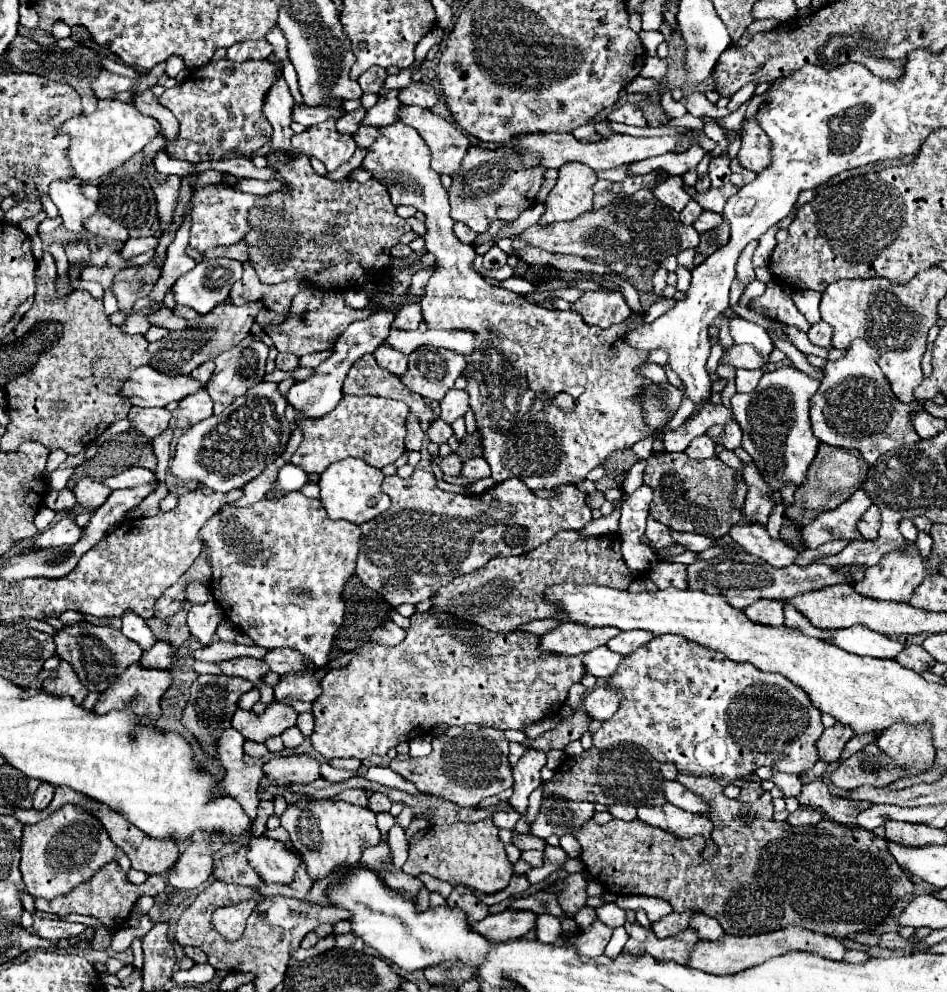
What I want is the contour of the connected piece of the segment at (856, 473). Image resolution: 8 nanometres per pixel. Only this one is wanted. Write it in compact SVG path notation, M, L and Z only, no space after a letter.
M820 444L818 454L814 458L814 464L808 470L806 482L802 488L796 490L794 504L786 512L788 518L792 518L792 522L796 526L806 526L812 520L812 516L818 516L824 510L838 508L842 502L846 502L852 496L852 492L862 488L866 474L868 474L868 464L856 452L842 450L842 448L828 446L828 444Z

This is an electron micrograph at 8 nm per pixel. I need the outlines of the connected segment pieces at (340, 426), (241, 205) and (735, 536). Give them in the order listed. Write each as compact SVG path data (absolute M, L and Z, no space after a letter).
M344 396L340 404L322 418L298 418L302 430L302 444L292 456L292 464L302 468L306 474L322 474L330 464L340 462L348 456L362 458L374 468L394 464L406 448L406 416L408 406L404 402L382 398L382 396Z
M230 186L222 188L202 188L192 196L192 230L190 230L190 246L198 252L206 252L218 246L230 246L236 242L242 242L244 236L250 232L248 216L250 208L260 200L262 196L256 194L244 194Z
M742 524L742 526L732 526L728 536L738 544L744 552L754 554L762 558L764 562L772 566L788 566L794 562L798 552L794 548L788 548L782 540L772 540L766 532L764 526L760 524Z

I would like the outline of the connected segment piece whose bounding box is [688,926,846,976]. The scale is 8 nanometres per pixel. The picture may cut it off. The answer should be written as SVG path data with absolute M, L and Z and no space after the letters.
M788 926L782 928L778 932L766 932L766 934L754 934L754 936L728 936L724 934L718 940L698 940L696 948L690 952L688 956L688 966L690 968L698 968L704 970L708 974L734 974L746 968L752 968L772 956L780 956L786 954L790 950L808 950L808 952L816 952L824 958L830 960L844 960L844 952L846 948L842 946L842 942L834 936L824 936L824 934L816 934L812 930L806 928L796 928L796 926Z

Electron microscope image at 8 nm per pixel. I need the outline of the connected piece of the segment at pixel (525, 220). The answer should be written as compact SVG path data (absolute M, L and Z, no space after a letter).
M534 204L532 208L524 210L524 212L518 216L518 220L514 220L514 222L512 222L512 226L510 226L510 228L506 228L506 230L502 232L502 234L504 234L504 238L510 238L510 234L512 234L512 232L522 232L522 230L526 230L528 226L536 224L544 212L544 204Z

